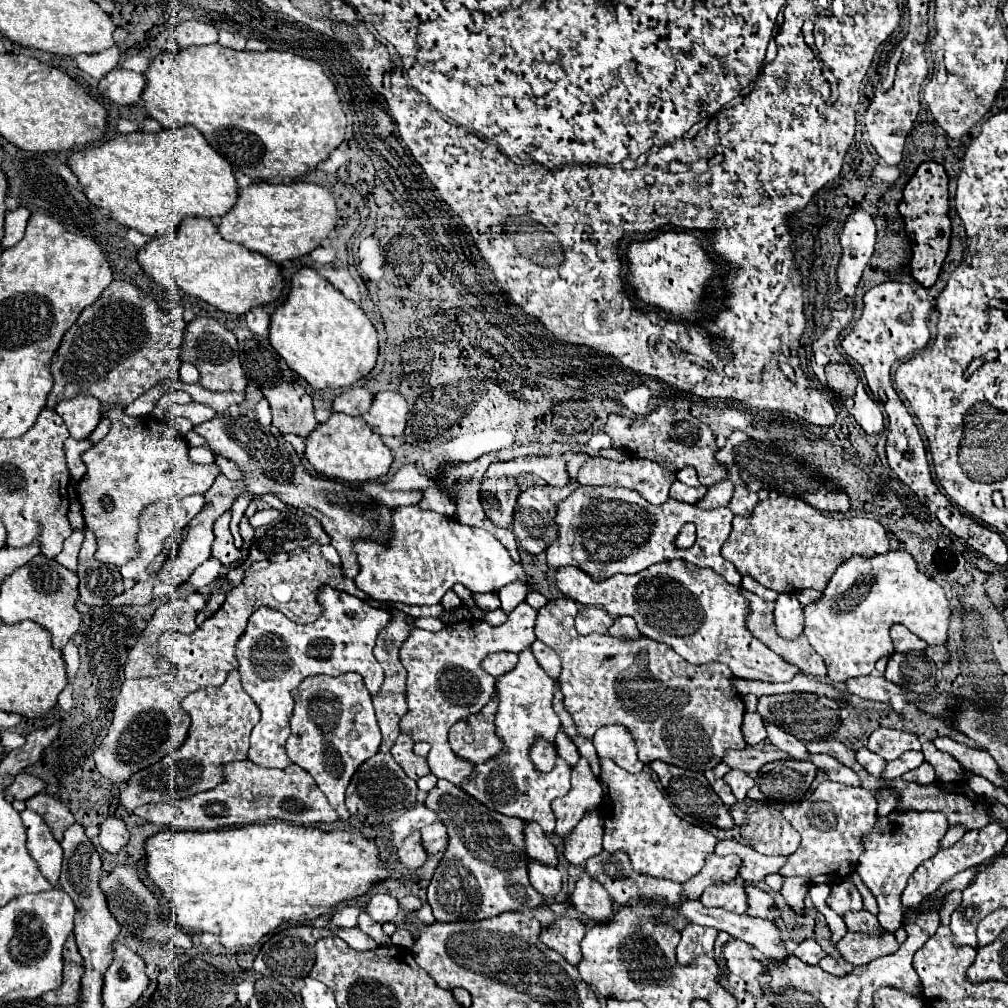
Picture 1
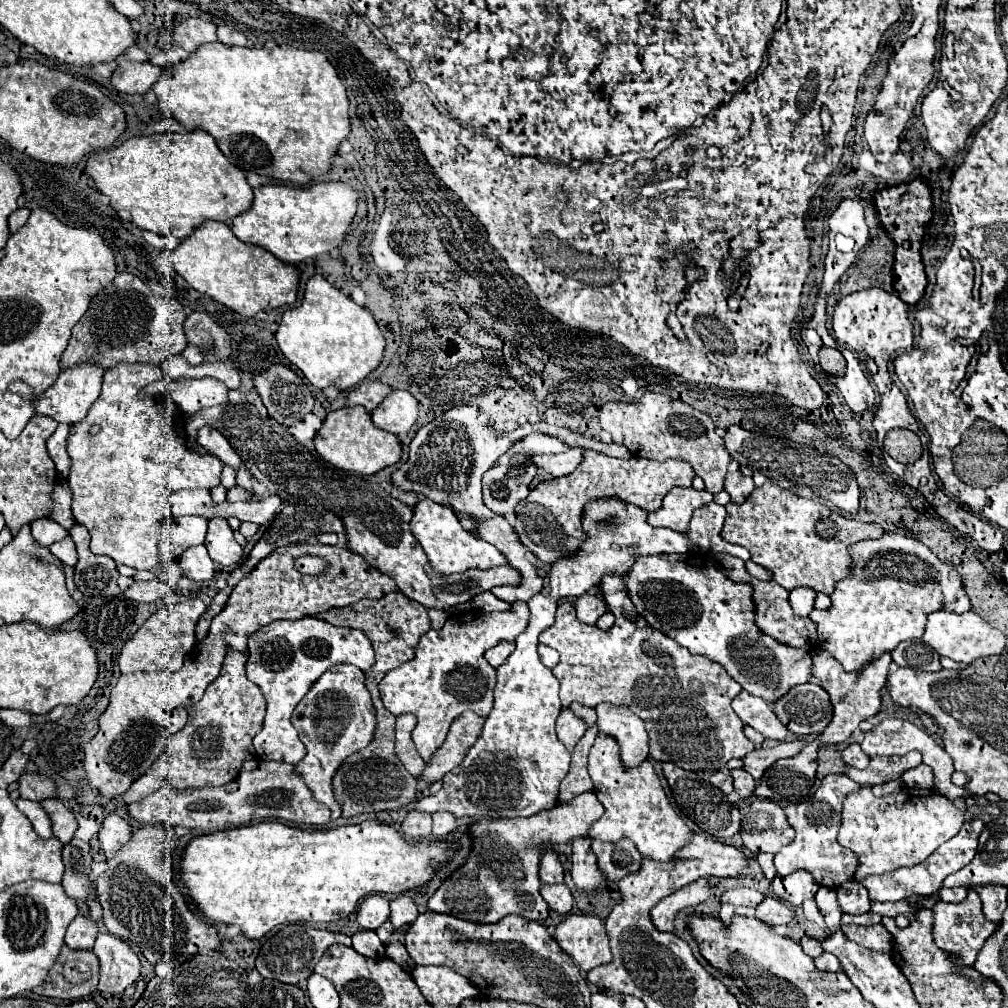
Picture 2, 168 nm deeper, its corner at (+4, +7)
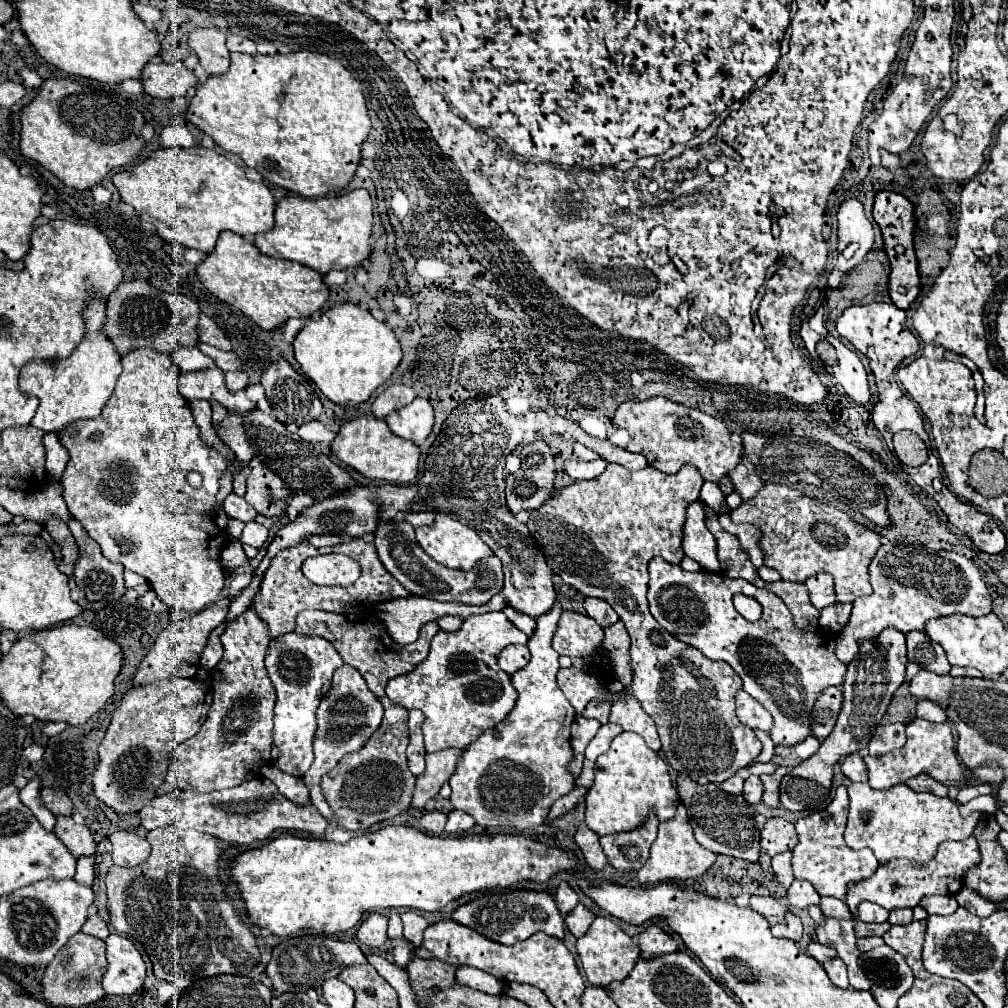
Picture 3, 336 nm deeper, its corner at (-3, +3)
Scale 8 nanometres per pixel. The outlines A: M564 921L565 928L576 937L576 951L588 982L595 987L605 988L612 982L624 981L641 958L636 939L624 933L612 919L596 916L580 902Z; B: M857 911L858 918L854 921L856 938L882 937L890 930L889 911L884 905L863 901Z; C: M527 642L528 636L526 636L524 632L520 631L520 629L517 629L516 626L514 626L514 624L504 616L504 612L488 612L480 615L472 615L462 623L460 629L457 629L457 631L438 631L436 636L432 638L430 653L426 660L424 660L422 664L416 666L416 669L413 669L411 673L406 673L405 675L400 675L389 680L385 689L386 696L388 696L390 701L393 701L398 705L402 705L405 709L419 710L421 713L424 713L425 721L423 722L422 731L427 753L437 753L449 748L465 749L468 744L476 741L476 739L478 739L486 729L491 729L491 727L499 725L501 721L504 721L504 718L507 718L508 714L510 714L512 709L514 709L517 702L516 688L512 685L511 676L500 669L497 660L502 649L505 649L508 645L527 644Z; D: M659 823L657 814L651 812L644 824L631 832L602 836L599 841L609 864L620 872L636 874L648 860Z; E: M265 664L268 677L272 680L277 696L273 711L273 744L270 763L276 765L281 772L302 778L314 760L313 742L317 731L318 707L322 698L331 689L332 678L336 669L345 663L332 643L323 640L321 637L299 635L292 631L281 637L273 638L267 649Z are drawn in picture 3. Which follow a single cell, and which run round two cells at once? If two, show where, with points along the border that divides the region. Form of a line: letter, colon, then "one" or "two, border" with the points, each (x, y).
A: two, border (596, 916), (587, 931), (576, 940)
B: two, border (857, 920), (872, 922), (887, 922)
C: one
D: one
E: one

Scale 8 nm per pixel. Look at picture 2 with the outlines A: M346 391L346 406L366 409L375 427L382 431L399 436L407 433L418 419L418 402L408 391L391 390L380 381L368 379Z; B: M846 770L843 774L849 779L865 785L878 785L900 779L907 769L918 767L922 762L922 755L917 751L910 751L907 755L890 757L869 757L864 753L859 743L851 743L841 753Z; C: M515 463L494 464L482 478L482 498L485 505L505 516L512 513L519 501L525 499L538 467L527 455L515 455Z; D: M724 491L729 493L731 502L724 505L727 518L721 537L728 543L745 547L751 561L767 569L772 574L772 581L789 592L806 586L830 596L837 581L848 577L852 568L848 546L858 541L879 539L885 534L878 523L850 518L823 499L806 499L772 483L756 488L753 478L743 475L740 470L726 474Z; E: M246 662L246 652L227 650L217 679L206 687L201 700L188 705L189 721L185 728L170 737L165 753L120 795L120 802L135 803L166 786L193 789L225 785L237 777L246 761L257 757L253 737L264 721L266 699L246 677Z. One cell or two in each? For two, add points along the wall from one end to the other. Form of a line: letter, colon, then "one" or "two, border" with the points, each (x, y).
A: two, border (392, 391), (381, 402), (370, 412)
B: two, border (872, 758), (865, 768), (859, 769), (850, 764), (846, 765)
C: one
D: two, border (756, 488), (742, 502), (731, 502)
E: one

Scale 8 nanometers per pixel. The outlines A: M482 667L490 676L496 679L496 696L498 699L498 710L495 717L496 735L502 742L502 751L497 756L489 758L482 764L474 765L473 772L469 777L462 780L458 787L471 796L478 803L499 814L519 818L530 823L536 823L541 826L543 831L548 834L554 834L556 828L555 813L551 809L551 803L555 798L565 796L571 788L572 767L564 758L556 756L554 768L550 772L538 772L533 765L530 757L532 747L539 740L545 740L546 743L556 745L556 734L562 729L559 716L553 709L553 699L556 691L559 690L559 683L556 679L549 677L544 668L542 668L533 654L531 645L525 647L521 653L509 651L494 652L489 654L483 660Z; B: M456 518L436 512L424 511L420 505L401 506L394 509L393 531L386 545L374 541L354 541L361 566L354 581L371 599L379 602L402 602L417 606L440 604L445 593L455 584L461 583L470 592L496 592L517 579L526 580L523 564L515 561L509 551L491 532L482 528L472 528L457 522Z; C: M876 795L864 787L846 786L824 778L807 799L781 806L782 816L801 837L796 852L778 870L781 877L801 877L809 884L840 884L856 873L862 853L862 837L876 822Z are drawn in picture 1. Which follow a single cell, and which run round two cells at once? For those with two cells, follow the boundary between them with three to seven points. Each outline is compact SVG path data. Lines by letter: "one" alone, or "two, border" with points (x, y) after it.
A: two, border (518, 653), (514, 666), (496, 679)
B: one
C: one

